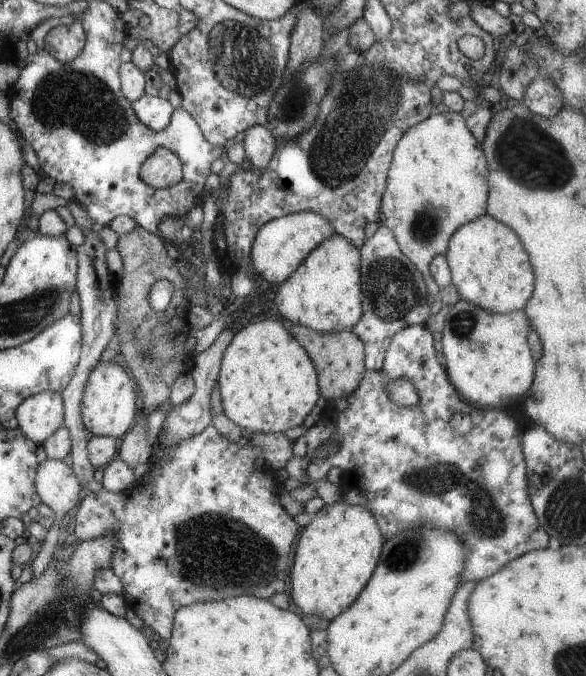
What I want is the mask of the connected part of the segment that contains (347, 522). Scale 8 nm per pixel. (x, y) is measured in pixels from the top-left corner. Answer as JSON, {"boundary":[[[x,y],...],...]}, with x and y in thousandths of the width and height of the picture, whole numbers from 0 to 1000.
{"boundary":[[[584,738],[567,747],[551,747],[510,790],[503,828],[490,861],[503,904],[510,908],[538,908],[560,919],[585,905],[626,864],[645,833],[652,802],[652,790],[626,751],[592,746]]]}

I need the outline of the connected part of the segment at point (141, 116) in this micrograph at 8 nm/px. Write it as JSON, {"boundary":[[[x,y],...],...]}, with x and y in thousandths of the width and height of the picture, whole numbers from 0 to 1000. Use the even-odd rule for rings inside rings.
{"boundary":[[[246,139],[224,152],[224,160],[237,180],[263,194],[276,194],[285,186],[297,161],[285,146]]]}

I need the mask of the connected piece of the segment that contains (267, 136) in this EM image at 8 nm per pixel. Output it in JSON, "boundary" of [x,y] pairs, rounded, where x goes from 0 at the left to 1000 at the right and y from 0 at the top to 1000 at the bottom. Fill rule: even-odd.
{"boundary":[[[432,185],[416,192],[413,207],[420,244],[451,250],[462,237],[471,217],[471,207],[461,192],[449,185]]]}

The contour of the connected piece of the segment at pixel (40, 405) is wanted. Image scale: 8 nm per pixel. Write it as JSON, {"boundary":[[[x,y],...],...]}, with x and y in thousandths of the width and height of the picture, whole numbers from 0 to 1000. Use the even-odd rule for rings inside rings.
{"boundary":[[[70,578],[41,589],[26,605],[31,632],[43,648],[72,655],[108,630],[109,607],[102,580]]]}

